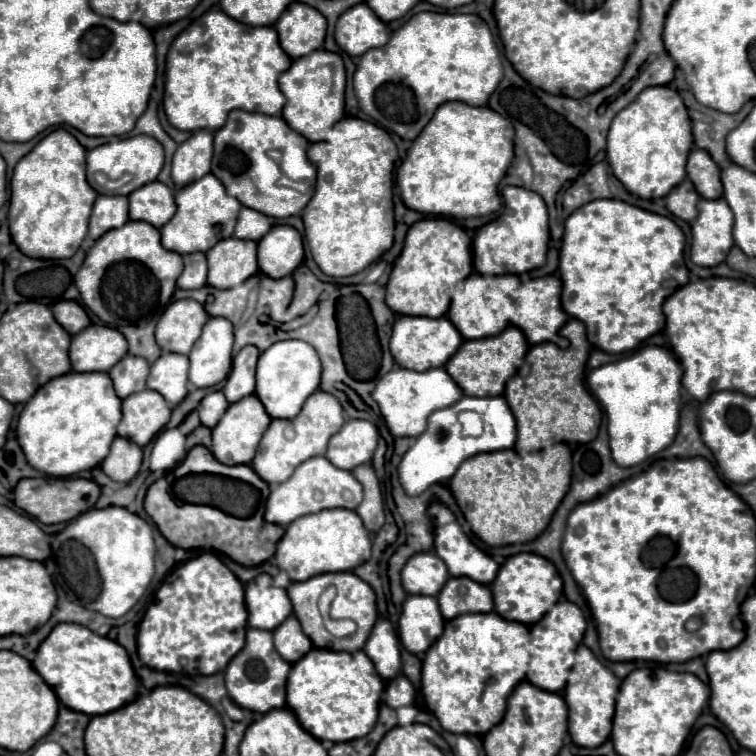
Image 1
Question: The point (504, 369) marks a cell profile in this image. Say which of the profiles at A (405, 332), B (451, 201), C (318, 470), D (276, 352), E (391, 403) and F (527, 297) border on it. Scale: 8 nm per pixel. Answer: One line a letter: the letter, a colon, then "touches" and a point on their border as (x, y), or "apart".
A: touches (454, 353)
B: apart
C: apart
D: apart
E: touches (453, 380)
F: touches (524, 335)

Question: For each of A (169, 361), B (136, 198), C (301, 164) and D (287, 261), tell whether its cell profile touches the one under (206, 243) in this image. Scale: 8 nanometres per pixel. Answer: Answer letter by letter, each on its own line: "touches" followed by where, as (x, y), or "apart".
A: apart
B: touches (174, 213)
C: touches (225, 189)
D: apart

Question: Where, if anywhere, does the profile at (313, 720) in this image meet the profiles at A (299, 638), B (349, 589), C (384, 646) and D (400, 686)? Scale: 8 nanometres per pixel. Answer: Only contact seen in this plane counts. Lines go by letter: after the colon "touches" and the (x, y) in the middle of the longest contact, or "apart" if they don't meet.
A: touches (302, 655)
B: touches (337, 650)
C: touches (374, 665)
D: touches (383, 690)

